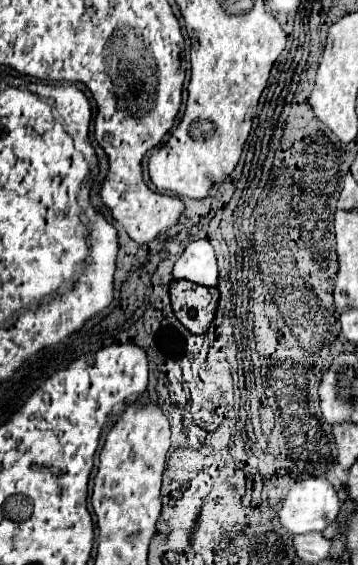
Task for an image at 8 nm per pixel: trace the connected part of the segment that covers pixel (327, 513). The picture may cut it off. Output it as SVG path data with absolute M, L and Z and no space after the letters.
M309 477L295 481L295 485L289 489L285 499L281 501L279 509L279 523L289 531L289 533L311 533L311 531L323 531L327 525L331 525L337 519L339 513L339 499L335 487L323 479L323 477Z

